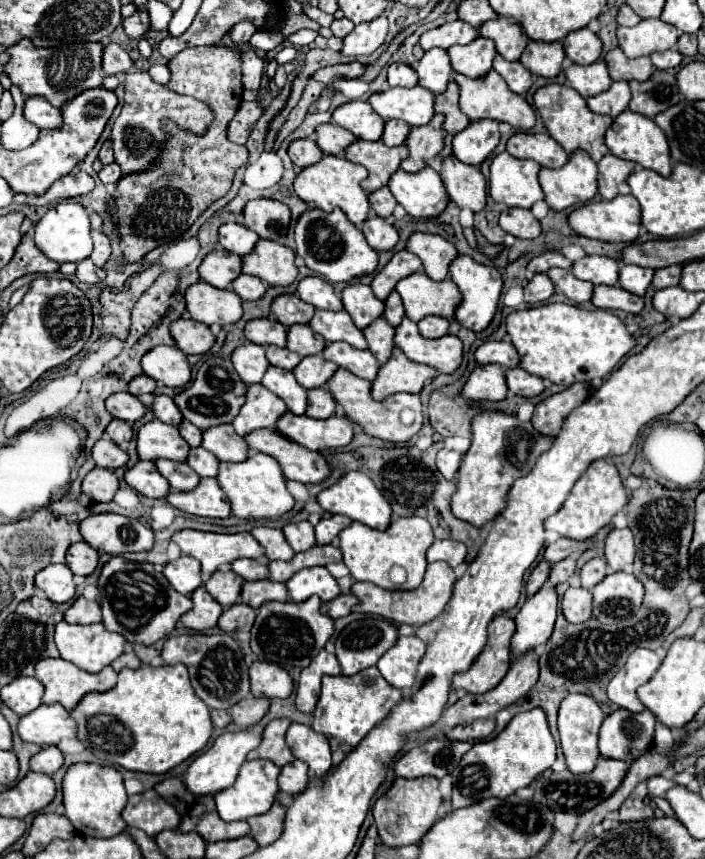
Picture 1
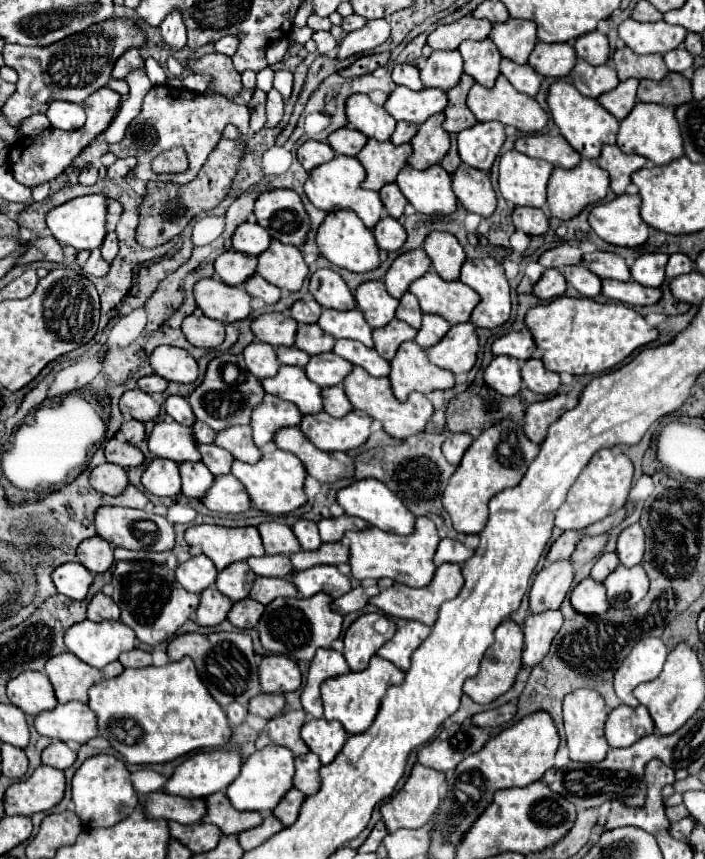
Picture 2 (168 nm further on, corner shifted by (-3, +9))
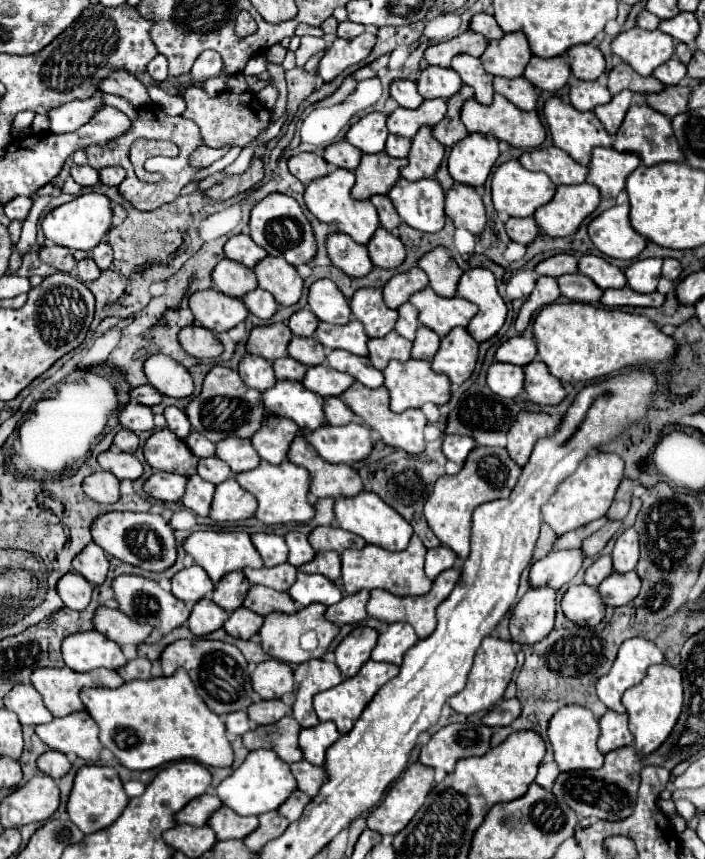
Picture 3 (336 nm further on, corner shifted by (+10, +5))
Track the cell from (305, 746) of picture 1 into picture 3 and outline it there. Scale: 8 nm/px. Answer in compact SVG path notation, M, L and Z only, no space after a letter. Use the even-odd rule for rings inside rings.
M318 723L316 727L300 729L298 739L300 739L300 749L304 753L304 759L312 765L322 765L326 749L332 743L336 743L338 737L340 733L334 723Z

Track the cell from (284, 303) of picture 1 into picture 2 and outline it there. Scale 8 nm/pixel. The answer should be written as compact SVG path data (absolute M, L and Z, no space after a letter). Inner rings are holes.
M311 299L311 301L297 301L291 309L291 317L297 323L317 323L319 315L321 315L321 305Z

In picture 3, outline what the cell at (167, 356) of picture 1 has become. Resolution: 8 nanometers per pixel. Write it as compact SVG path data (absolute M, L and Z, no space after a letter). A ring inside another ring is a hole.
M150 355L144 361L144 373L150 385L162 395L188 397L194 391L194 383L188 369L168 355Z

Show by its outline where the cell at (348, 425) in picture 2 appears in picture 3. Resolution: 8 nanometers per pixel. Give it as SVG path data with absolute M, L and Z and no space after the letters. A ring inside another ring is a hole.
M348 423L342 427L322 425L316 433L304 435L316 453L328 463L354 463L368 457L372 449L370 429L366 425Z

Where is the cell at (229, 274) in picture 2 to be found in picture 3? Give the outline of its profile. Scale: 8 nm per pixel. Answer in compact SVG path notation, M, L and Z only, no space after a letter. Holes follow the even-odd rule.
M222 259L214 267L212 281L214 281L214 289L218 289L230 297L242 297L244 293L258 287L254 271L246 269L244 265L238 265L230 259Z

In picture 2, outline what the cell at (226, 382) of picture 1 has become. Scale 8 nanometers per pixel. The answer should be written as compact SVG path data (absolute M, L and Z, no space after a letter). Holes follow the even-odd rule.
M223 353L219 357L215 357L209 367L207 367L207 375L203 379L203 383L189 395L189 405L195 413L195 417L203 423L207 423L215 433L223 431L223 429L229 429L233 425L249 425L251 421L251 411L255 405L259 405L263 401L263 387L261 387L261 381L257 377L253 377L247 367L245 367L245 361L241 355L231 355L231 353ZM227 363L233 363L239 367L239 379L235 383L225 383L223 381L223 367Z

